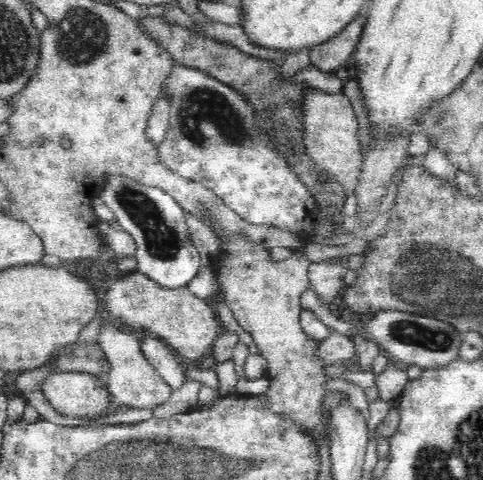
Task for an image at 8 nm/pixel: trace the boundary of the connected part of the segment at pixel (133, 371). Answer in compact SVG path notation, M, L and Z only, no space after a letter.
M106 320L98 330L98 344L102 347L107 360L111 364L106 387L110 392L112 402L121 407L154 410L156 406L170 401L173 388L161 376L158 376L153 366L146 362L146 359L142 356L142 351L139 349L139 342L140 339L137 339L130 330L119 324L114 324L110 320Z

